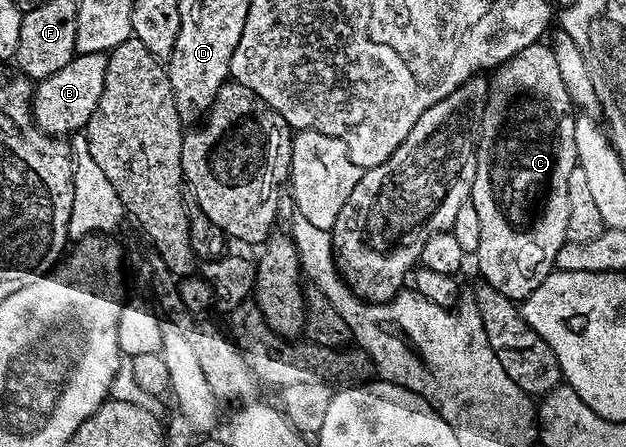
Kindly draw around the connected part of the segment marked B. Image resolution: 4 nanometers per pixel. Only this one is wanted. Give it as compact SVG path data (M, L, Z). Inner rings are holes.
M77 53L62 71L54 71L54 75L39 81L32 91L32 119L36 128L61 139L79 134L87 126L90 115L94 115L98 99L102 99L107 62L107 53Z

